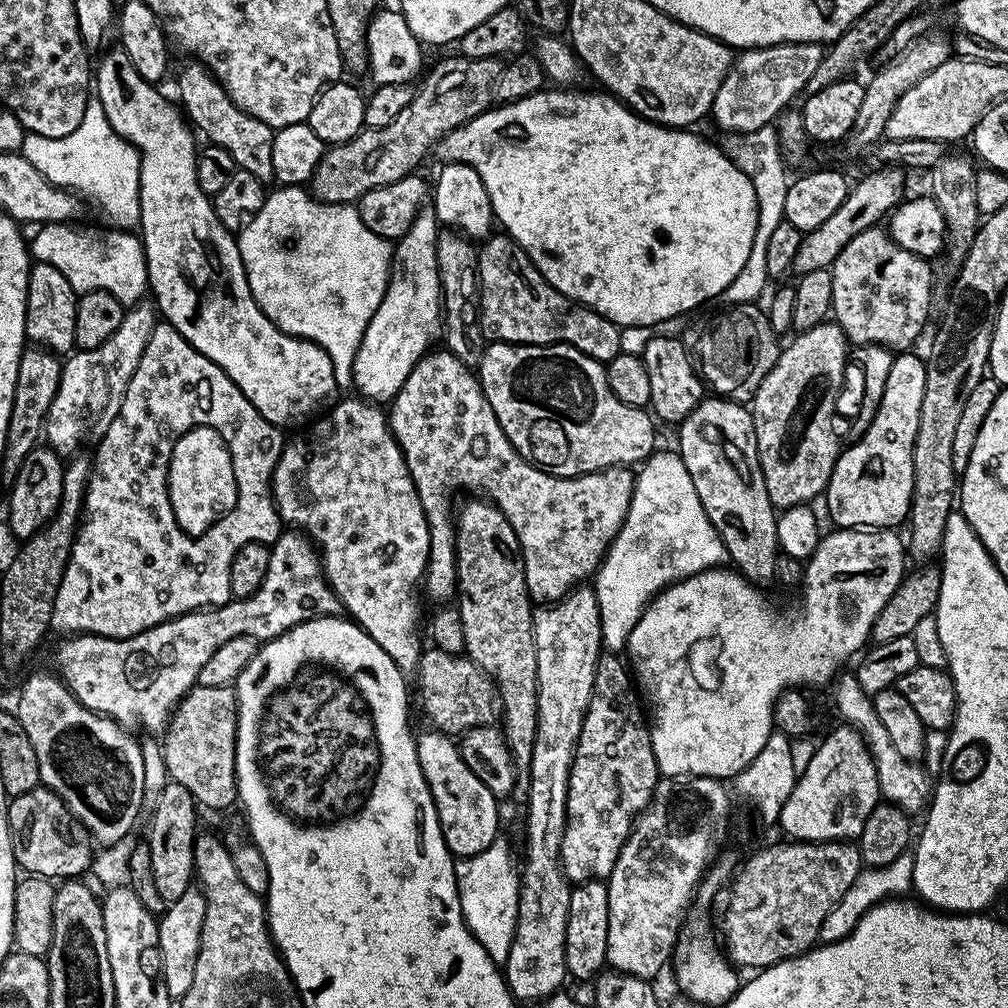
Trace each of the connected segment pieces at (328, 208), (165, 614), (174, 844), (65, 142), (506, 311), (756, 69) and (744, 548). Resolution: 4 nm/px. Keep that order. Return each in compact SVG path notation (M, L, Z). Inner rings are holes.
M280 186L277 189L277 192L269 191L265 195L262 210L258 210L254 222L250 222L250 226L246 226L238 233L242 266L246 270L246 278L250 282L250 294L254 294L254 302L258 302L258 306L266 314L266 318L270 318L270 322L277 324L283 332L303 340L313 340L318 347L326 350L326 354L330 354L330 362L334 366L337 389L351 389L353 387L354 358L358 354L362 334L366 334L366 326L370 322L370 318L374 318L374 310L378 310L378 306L386 294L388 274L392 271L393 245L389 241L383 240L378 234L374 234L374 230L370 230L366 226L366 222L362 222L359 207L351 204L323 204L321 200L312 195L311 191L300 186Z
M167 322L157 323L156 329L150 334L150 342L146 342L146 350L142 350L142 358L130 378L130 386L126 386L126 394L122 398L120 413L112 420L107 421L108 429L96 448L92 476L88 479L88 489L84 495L84 510L80 517L80 527L76 529L76 541L72 543L72 553L68 559L66 570L62 574L62 582L58 586L58 594L54 598L54 610L52 611L52 628L68 634L91 634L94 636L111 636L114 640L124 640L134 634L142 634L154 626L158 626L163 620L173 620L187 612L195 612L202 608L219 608L221 604L227 604L233 599L230 590L230 562L234 562L234 554L242 550L247 544L276 543L282 531L280 512L276 509L276 500L272 496L272 475L280 461L280 455L286 443L286 436L276 425L266 422L262 414L238 390L238 386L226 375L217 364L210 362L210 358L202 355L196 347L186 342L182 334L173 324ZM196 425L213 427L225 440L230 458L233 462L234 478L237 480L237 502L233 508L221 516L213 524L208 532L200 536L188 536L183 532L175 520L174 510L171 508L171 499L168 497L168 463L171 460L171 452L175 442L180 436L186 434Z
M168 783L158 794L158 798L151 805L152 825L148 828L146 843L150 850L150 863L154 865L154 882L162 898L169 904L174 903L188 888L194 884L194 865L196 855L194 846L198 835L196 828L196 799L181 784Z
M89 99L78 130L66 134L66 138L42 138L42 134L27 133L22 154L30 166L52 184L97 204L113 229L132 230L139 225L140 154L129 140L122 139L114 126L110 126L99 100Z
M507 234L496 235L489 235L478 248L480 253L480 329L482 330L485 341L503 342L505 344L568 344L582 354L586 354L590 358L601 362L607 362L610 358L614 358L622 351L622 344L620 344L620 335L622 335L622 332L613 320L607 320L604 316L599 316L593 308L588 308L584 304L578 304L576 301L570 299L569 296L563 296L561 292L554 290L554 286L550 286L546 282L546 278L534 266L534 262L526 254L526 250L522 250L522 246L518 246L513 242L511 236Z
M786 42L741 51L733 59L732 69L726 74L722 86L718 86L718 94L714 94L711 119L716 119L717 126L724 128L725 133L764 132L767 124L771 125L793 103L791 100L796 95L799 97L807 89L810 78L814 78L814 70L818 70L825 54L825 49L814 42Z
M712 394L678 425L678 432L678 454L686 470L690 470L698 502L702 502L714 530L718 530L729 561L741 576L764 586L775 574L778 512L770 502L770 494L766 494L751 411L743 403Z

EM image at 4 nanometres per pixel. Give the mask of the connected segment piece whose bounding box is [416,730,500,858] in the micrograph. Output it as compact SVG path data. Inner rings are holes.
M427 730L416 736L416 753L422 766L422 774L428 783L430 794L442 826L442 838L453 857L463 858L482 854L498 838L500 812L496 809L498 797L490 794L474 770L466 766L460 753L460 745L451 735L439 730Z

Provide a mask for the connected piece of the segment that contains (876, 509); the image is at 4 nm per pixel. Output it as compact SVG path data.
M904 350L893 359L874 422L836 460L822 500L828 503L828 516L837 529L892 530L888 528L908 519L914 490L912 447L918 434L922 390L926 390L926 363L914 353Z

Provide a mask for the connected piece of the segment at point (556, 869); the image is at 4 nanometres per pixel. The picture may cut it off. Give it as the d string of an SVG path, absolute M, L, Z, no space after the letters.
M577 586L572 591L566 593L564 597L555 602L544 602L539 605L532 613L532 625L534 626L534 646L536 647L536 657L538 658L538 714L536 715L536 737L532 743L532 761L528 767L528 822L524 828L524 872L519 873L520 877L520 901L518 902L518 918L516 919L516 933L510 946L508 961L502 966L502 975L508 981L508 990L517 1001L534 1000L534 1002L545 1001L549 996L559 993L565 986L564 980L568 976L568 967L566 966L566 922L570 914L570 894L573 885L564 876L564 867L560 865L560 851L562 850L562 838L566 830L566 798L568 797L568 779L572 763L576 757L576 747L582 734L582 722L586 710L590 706L590 698L594 690L596 681L596 667L602 655L602 641L600 638L600 611L598 610L598 598L596 597L595 587Z

